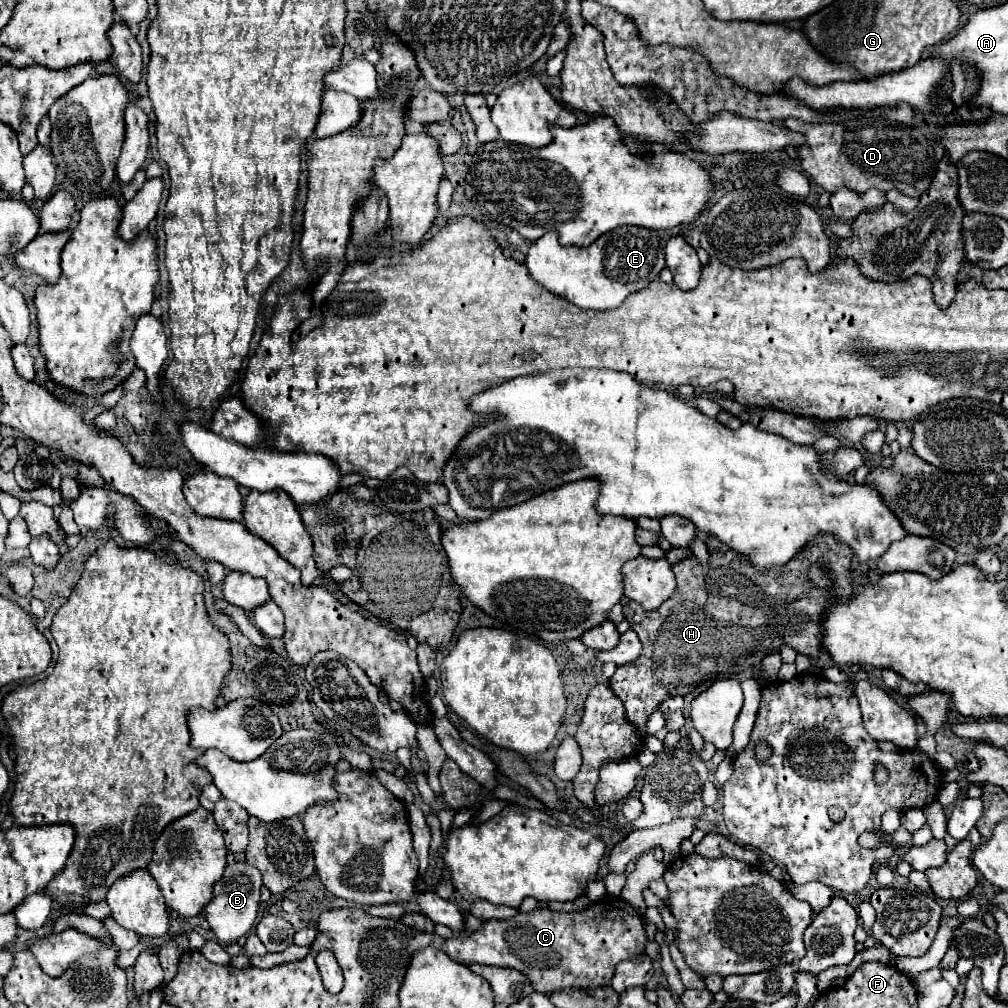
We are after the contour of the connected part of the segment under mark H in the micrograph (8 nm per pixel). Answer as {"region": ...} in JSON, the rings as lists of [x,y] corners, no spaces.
{"region":[[[820,533],[806,545],[792,561],[782,565],[780,569],[760,573],[754,569],[752,561],[748,557],[736,553],[734,549],[728,549],[722,541],[716,541],[716,537],[706,539],[710,559],[708,563],[700,563],[694,555],[686,557],[684,561],[678,561],[672,565],[672,571],[676,575],[676,593],[660,609],[646,611],[642,605],[634,601],[626,601],[622,607],[624,619],[630,623],[630,627],[638,633],[638,639],[642,643],[640,657],[628,665],[622,665],[616,669],[616,673],[610,679],[610,689],[624,701],[624,709],[628,713],[628,721],[636,727],[644,727],[648,721],[648,715],[658,711],[660,703],[674,695],[688,695],[696,689],[706,689],[706,685],[712,685],[720,677],[730,677],[740,671],[746,671],[754,665],[758,665],[766,655],[776,653],[778,647],[786,641],[794,651],[816,657],[820,651],[820,617],[826,611],[826,605],[830,603],[830,591],[814,589],[806,581],[806,571],[812,563],[824,563],[832,569],[832,577],[836,581],[832,593],[840,599],[848,599],[848,595],[854,591],[852,583],[852,549],[848,545],[840,545],[836,537],[830,533]]]}

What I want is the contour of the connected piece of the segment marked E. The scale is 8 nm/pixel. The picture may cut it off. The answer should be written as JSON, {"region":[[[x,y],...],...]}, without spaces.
{"region":[[[618,227],[614,231],[608,231],[608,233],[600,235],[588,247],[560,245],[558,243],[558,233],[548,231],[546,235],[542,235],[538,241],[534,241],[530,245],[528,255],[526,255],[526,267],[528,267],[530,275],[540,285],[544,285],[552,293],[568,299],[570,303],[574,303],[574,305],[578,305],[582,309],[614,309],[628,295],[632,295],[632,293],[648,287],[658,277],[658,273],[664,267],[664,251],[660,247],[658,235],[654,231],[642,229],[642,227]]]}

